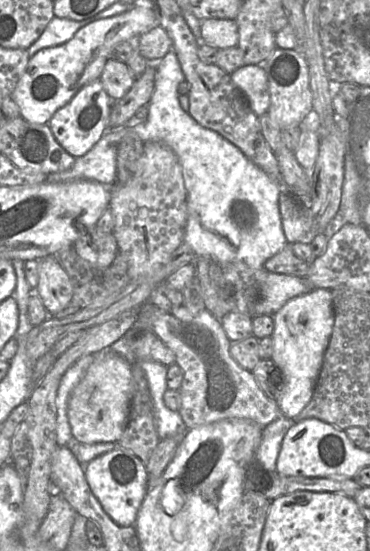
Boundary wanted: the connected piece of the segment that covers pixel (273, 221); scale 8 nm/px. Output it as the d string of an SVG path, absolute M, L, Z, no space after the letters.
M173 48L161 59L147 61L149 66L156 67L156 79L146 118L141 123L129 121L124 126L108 128L85 155L75 158L70 169L48 174L45 182L65 183L86 179L100 182L106 187L113 187L117 183L117 147L127 133L135 133L144 143L162 142L174 151L182 167L188 210L184 243L192 247L196 257L207 257L221 265L244 263L252 270L263 270L265 262L282 250L287 243L279 209L279 198L284 185L271 178L218 132L200 125L181 108L178 100L178 85L185 80L185 76Z

